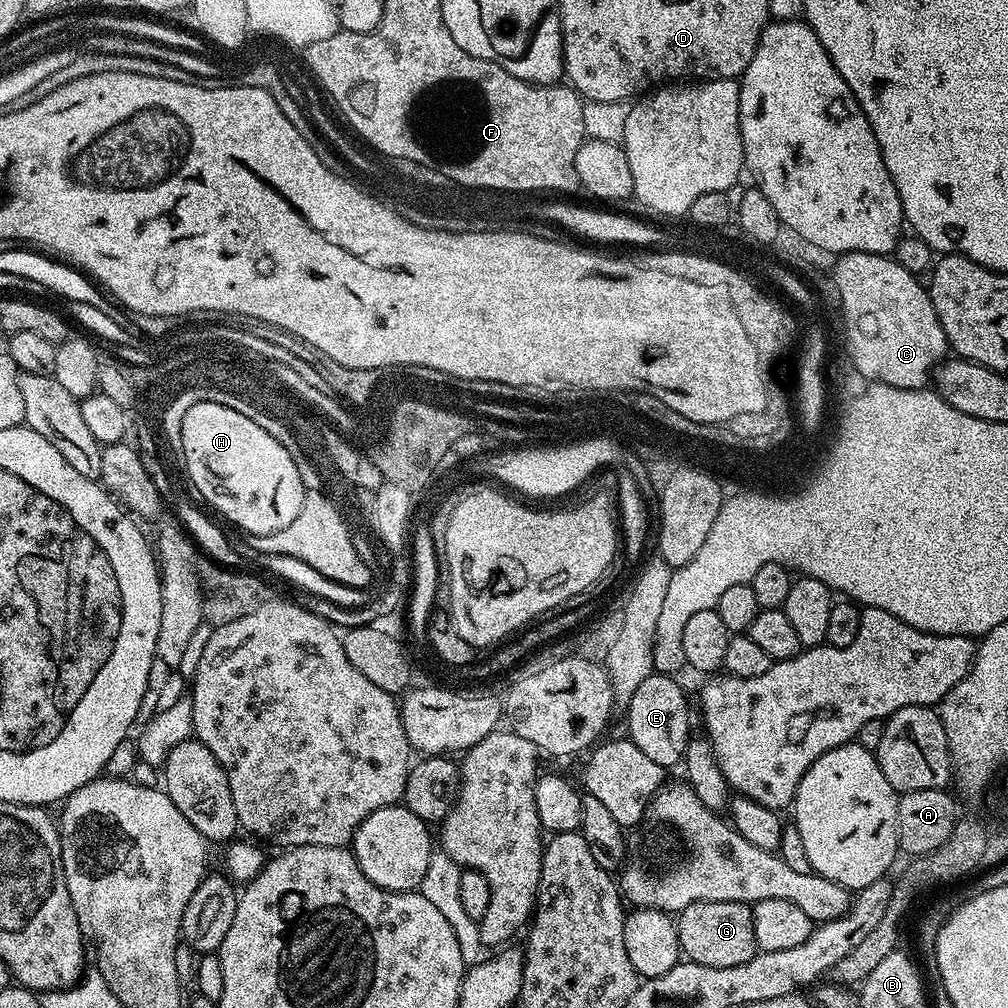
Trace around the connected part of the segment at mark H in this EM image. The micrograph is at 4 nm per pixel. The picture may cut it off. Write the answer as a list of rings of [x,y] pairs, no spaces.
[[[198,402],[196,406],[190,407],[182,421],[179,451],[184,454],[191,487],[196,487],[210,507],[217,508],[230,523],[237,524],[248,536],[273,533],[281,525],[290,525],[298,515],[298,510],[302,510],[306,488],[294,466],[294,459],[287,453],[285,446],[278,442],[278,438],[272,437],[257,423],[246,418],[245,414],[238,414],[236,410],[216,402]]]

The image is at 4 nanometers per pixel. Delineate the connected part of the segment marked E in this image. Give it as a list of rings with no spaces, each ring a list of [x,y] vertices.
[[[654,674],[650,678],[646,678],[646,682],[642,682],[642,686],[638,686],[638,690],[634,690],[626,709],[626,715],[628,715],[627,739],[632,740],[634,746],[638,746],[638,750],[642,750],[642,754],[646,754],[646,758],[658,762],[658,766],[662,766],[665,770],[671,769],[671,764],[679,765],[683,761],[690,735],[688,700],[684,697],[684,692],[676,680],[679,679],[668,674]]]

